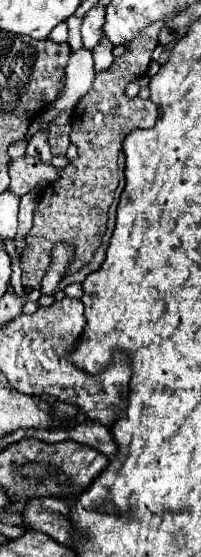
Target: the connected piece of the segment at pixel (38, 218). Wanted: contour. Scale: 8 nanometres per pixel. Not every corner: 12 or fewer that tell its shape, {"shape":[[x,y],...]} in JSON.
{"shape":[[164,21],[142,29],[74,107],[78,159],[40,193],[22,285],[40,287],[58,241],[100,247],[116,159],[158,107],[128,99]]}

